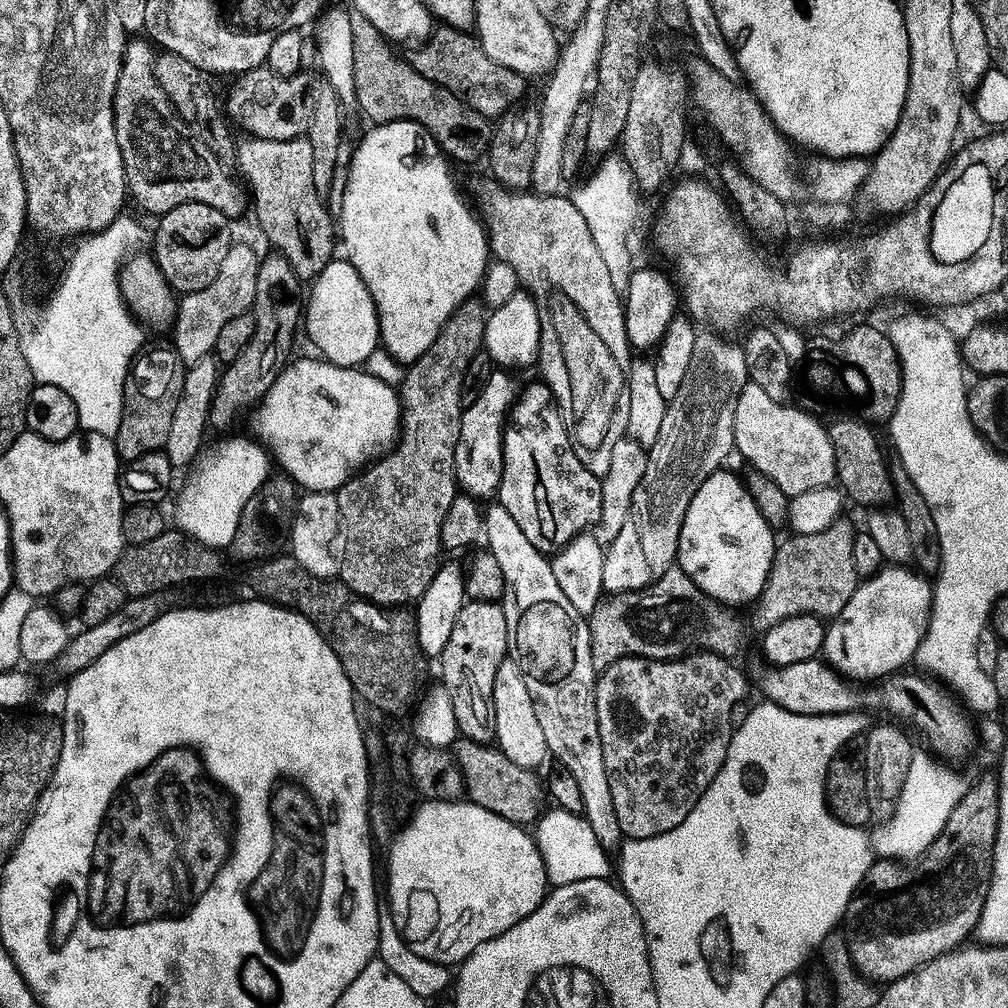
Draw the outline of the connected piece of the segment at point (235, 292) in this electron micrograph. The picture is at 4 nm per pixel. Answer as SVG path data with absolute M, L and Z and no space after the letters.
M233 243L230 254L226 254L226 262L222 262L222 271L206 290L187 293L179 301L174 333L174 347L183 358L185 365L197 364L202 358L213 355L216 351L218 337L228 323L234 318L247 316L252 311L252 303L258 294L258 270L261 257L248 244Z

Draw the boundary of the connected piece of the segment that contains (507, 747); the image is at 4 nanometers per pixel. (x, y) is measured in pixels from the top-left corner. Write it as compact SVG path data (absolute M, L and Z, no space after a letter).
M511 658L505 660L498 670L493 702L496 711L495 743L500 751L518 766L543 769L544 759L547 761L550 756L546 746L546 733L542 731L542 722L538 722L538 710L530 698L530 690L526 690L526 678L522 678L522 670Z

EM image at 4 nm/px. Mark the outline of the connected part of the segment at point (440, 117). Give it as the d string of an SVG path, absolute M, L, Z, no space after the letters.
M356 14L353 15L352 20L354 81L357 87L356 107L360 112L364 111L365 118L372 120L373 125L389 124L390 122L421 124L436 139L436 143L440 145L440 151L453 161L461 160L462 163L468 164L471 160L478 159L479 156L481 159L492 143L494 128L489 117L478 114L478 110L466 106L466 102L462 102L457 96L450 94L450 90L430 82L430 78L422 78L422 74L418 74L418 70L414 70L414 66L407 59L399 60L395 52L397 49L381 36L380 32L371 25L366 17Z

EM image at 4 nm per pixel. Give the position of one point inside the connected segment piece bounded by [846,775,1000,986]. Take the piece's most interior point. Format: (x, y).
(903, 918)

